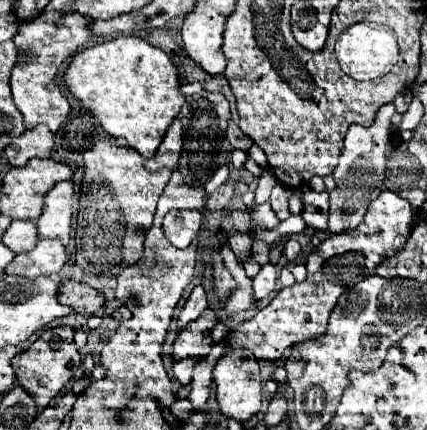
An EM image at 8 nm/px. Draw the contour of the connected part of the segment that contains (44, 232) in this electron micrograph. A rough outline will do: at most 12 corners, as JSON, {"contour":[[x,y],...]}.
{"contour":[[63,180],[45,196],[39,238],[71,236],[73,180]]}

